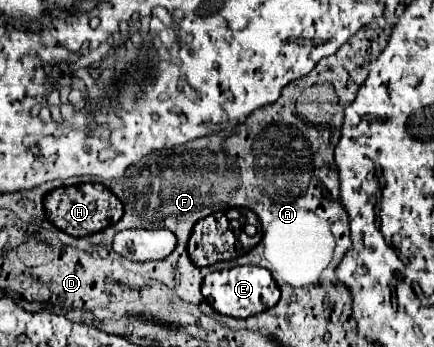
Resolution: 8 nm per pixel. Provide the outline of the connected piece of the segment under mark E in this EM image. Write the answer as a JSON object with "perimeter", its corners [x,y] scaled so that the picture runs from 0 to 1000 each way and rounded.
{"perimeter":[[[562,764],[562,769],[539,769],[530,781],[507,781],[507,787],[498,781],[475,793],[465,816],[465,850],[512,908],[581,914],[599,896],[631,885],[645,862],[645,833],[613,775],[590,764]]]}

